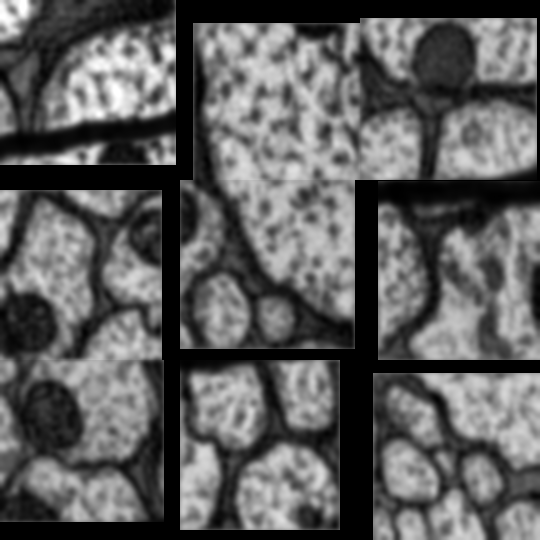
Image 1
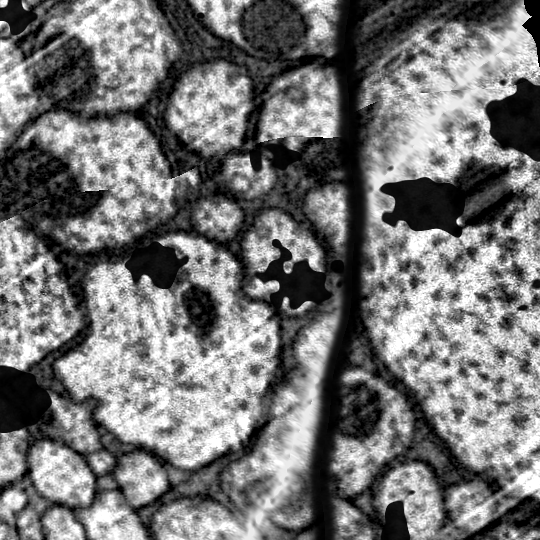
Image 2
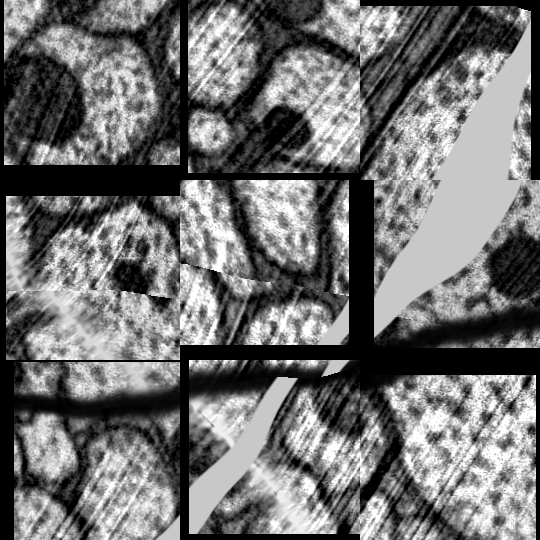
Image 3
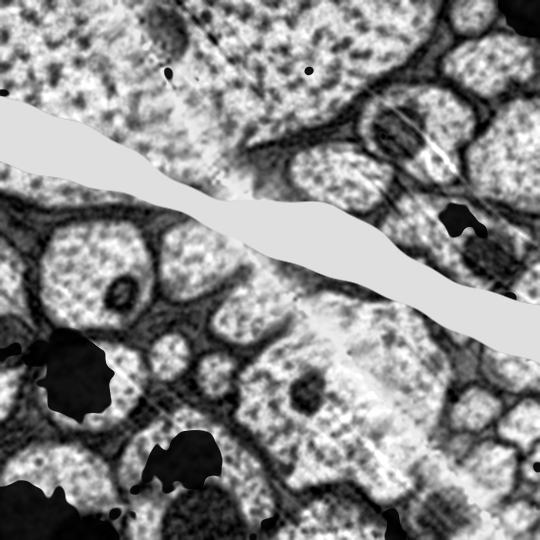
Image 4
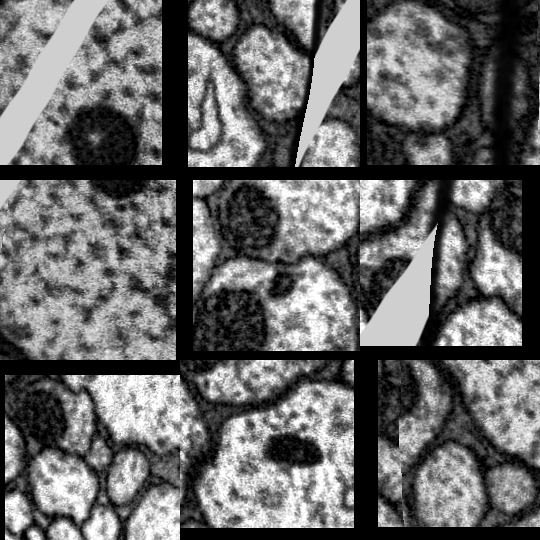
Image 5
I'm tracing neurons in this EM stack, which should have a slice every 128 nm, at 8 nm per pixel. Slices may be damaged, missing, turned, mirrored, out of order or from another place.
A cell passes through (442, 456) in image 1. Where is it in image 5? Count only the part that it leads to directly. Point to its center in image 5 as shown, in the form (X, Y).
(100, 456)

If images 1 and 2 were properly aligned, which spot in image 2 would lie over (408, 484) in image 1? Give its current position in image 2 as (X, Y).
(57, 487)

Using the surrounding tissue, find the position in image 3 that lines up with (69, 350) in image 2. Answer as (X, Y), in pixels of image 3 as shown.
(41, 325)

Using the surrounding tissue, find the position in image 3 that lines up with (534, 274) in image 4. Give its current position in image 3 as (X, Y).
(164, 480)

